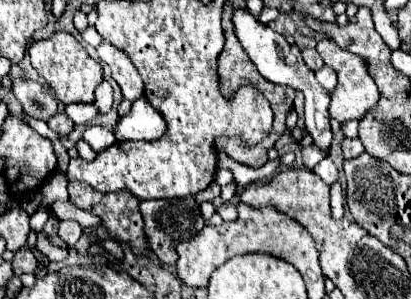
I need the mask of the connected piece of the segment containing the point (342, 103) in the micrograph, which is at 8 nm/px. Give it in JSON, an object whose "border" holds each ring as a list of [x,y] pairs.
{"border":[[[323,39],[317,43],[317,51],[319,55],[323,57],[325,65],[335,69],[337,73],[337,89],[331,91],[331,103],[329,103],[329,115],[333,119],[337,119],[339,123],[345,123],[349,119],[361,119],[371,107],[377,105],[379,101],[379,91],[377,91],[377,85],[373,79],[369,79],[369,73],[367,73],[367,63],[349,53],[349,51],[343,51],[341,47],[337,47],[331,39]]]}

